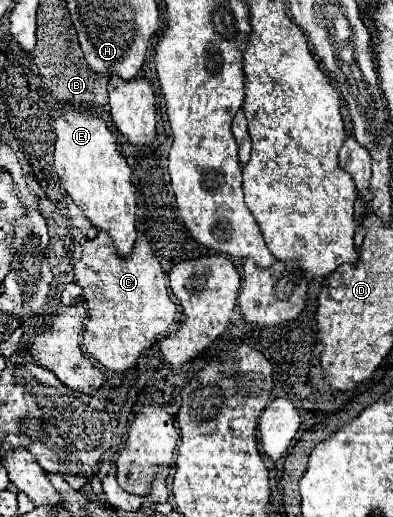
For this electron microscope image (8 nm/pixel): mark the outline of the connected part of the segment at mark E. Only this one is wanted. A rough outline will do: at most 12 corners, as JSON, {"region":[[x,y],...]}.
{"region":[[89,110],[55,116],[61,186],[121,256],[135,188],[119,138]]}

